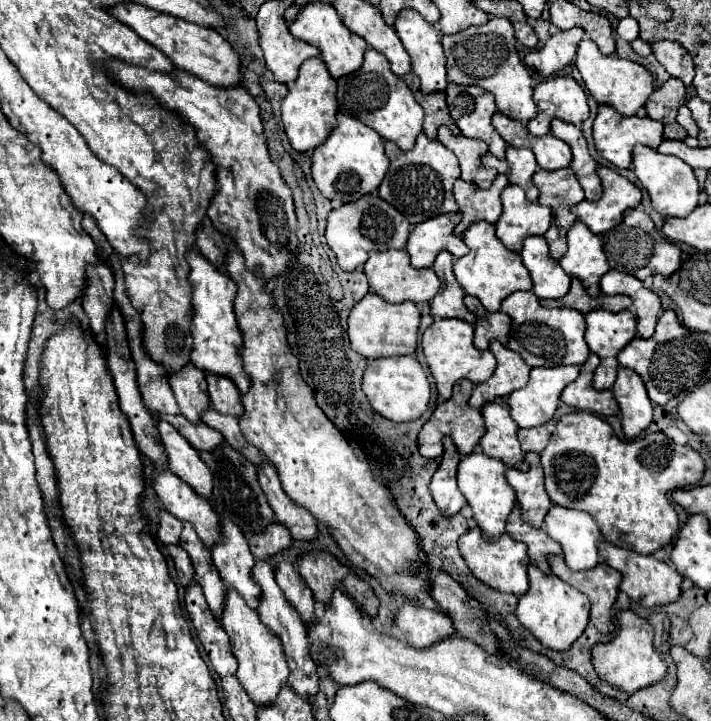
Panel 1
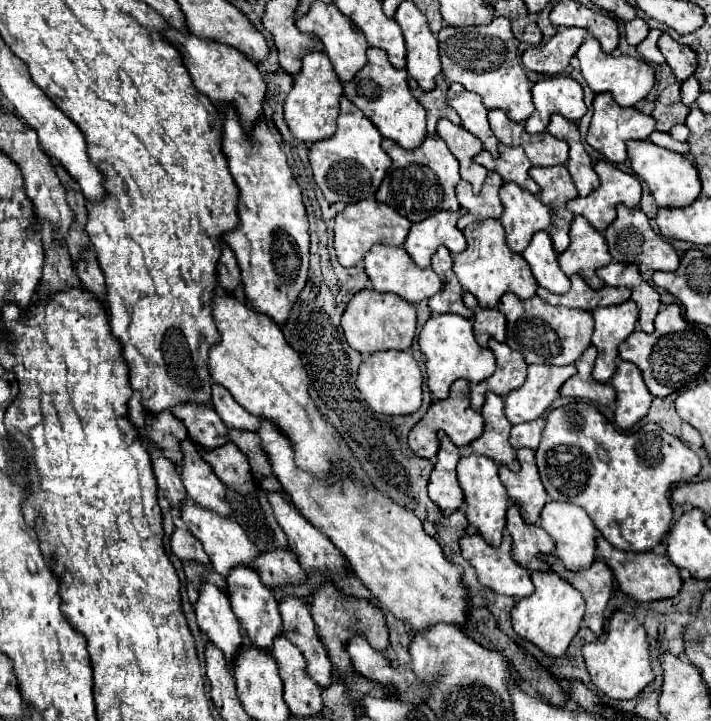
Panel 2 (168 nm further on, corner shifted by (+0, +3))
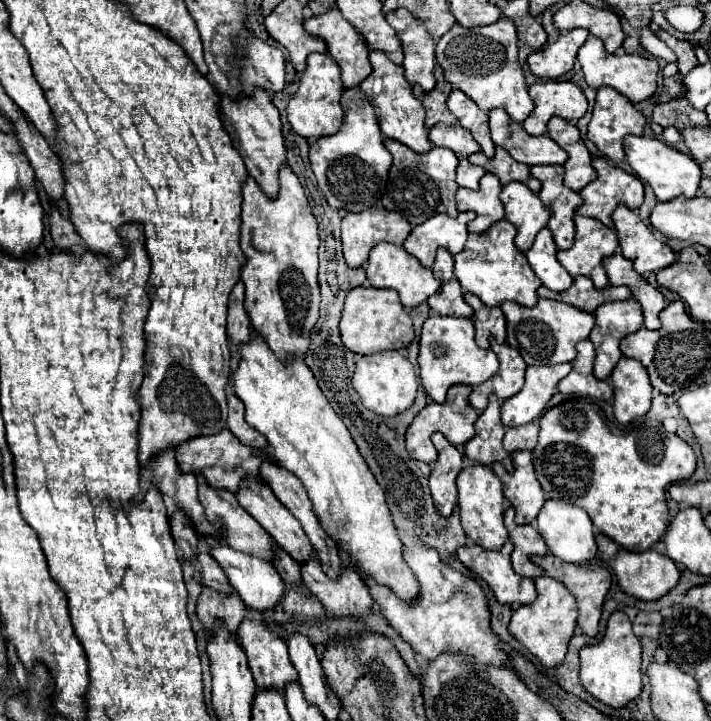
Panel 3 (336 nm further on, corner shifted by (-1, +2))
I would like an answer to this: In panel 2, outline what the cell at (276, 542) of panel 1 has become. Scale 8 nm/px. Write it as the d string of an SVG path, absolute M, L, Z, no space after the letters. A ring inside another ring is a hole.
M290 548L260 552L254 560L254 568L268 588L288 582L302 582L306 578L306 572L300 568L296 554L292 554Z

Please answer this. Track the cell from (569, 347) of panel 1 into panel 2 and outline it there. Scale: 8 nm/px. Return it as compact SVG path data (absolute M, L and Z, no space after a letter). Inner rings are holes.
M504 294L498 304L500 312L508 320L506 344L512 350L524 354L528 364L574 364L582 352L590 346L594 330L592 314L586 310L572 310L566 306L550 306L538 296L528 300L516 298L516 294Z

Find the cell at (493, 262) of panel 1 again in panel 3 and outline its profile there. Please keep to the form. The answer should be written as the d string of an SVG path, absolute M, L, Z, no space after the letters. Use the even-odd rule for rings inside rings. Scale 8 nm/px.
M501 219L493 223L485 233L471 233L465 249L455 255L455 277L463 291L475 293L487 307L497 307L503 301L515 301L523 307L537 305L537 287L541 281L529 267L525 253L515 247L515 233L515 227L507 219Z

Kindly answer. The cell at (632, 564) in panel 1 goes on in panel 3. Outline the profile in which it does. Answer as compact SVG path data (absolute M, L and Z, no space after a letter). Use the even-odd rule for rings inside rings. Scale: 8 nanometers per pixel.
M601 533L595 539L597 539L601 559L617 575L617 583L619 583L621 591L625 591L627 595L643 599L643 601L653 601L653 599L659 599L665 593L669 593L677 585L681 573L679 573L677 565L667 555L661 555L655 549L647 549L643 553L631 553Z

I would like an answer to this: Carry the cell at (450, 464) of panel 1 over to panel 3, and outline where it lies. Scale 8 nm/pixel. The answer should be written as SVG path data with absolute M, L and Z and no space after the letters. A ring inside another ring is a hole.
M433 433L431 441L433 441L435 449L439 451L439 457L433 463L429 487L431 487L433 503L439 511L439 515L449 517L457 503L455 479L457 479L459 471L463 469L463 465L461 465L463 455L441 433Z

